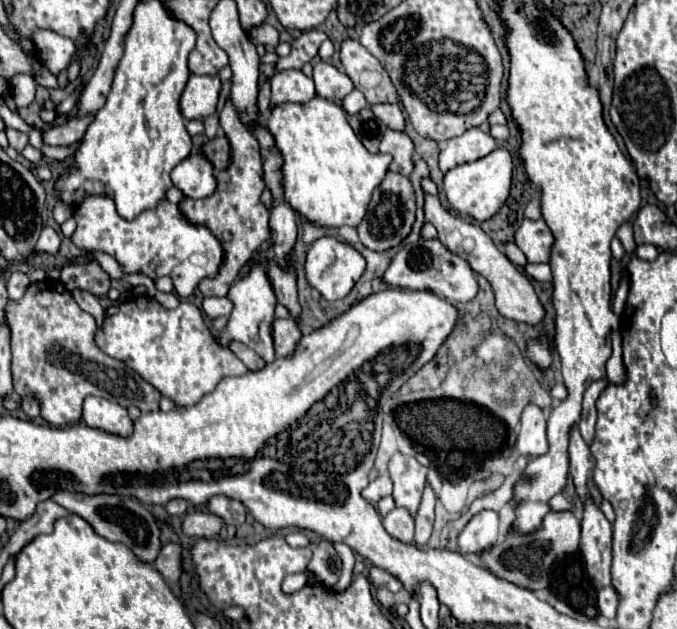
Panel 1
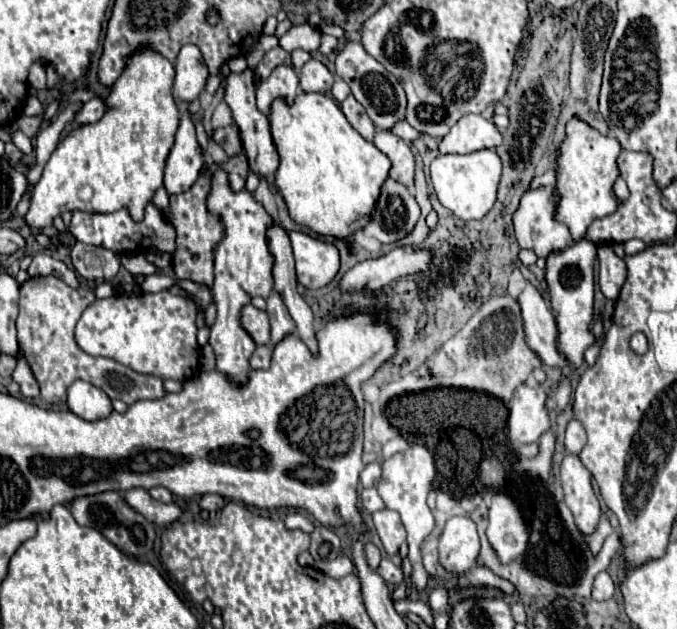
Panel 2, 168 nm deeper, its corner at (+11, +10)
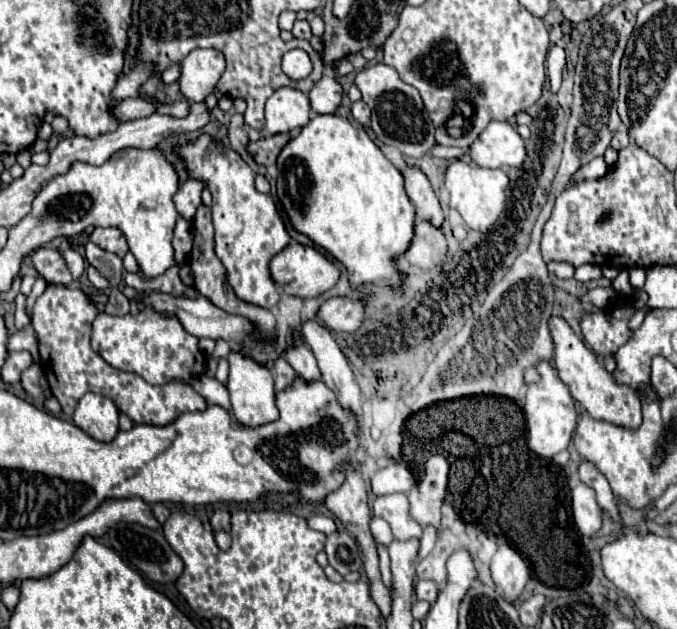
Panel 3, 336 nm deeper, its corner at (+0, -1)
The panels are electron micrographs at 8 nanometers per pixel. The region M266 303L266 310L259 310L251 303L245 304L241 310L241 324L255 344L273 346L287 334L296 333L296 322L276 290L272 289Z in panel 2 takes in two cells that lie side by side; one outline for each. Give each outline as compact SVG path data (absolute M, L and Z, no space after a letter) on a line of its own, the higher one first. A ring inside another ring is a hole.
M273 290L266 299L267 312L270 319L271 338L269 345L276 345L277 342L283 340L287 334L296 333L296 322L289 315L288 307L285 307L284 299L279 292Z
M251 303L245 304L241 310L241 324L252 336L257 345L269 345L271 338L270 319L265 310L259 310Z

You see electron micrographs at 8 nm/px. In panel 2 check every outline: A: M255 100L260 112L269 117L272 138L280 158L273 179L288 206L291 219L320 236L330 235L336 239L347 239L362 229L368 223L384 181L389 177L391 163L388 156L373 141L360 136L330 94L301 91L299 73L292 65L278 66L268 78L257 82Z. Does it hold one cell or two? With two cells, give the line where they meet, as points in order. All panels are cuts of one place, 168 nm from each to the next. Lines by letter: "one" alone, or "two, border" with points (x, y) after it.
A: two, border (301, 92), (291, 102), (283, 96), (276, 97), (269, 106), (268, 115)

